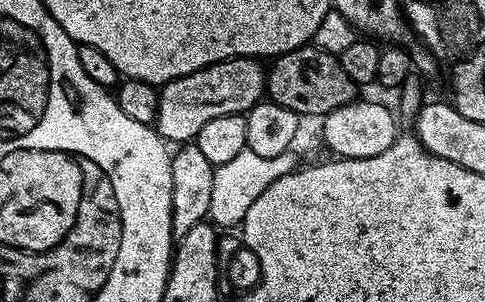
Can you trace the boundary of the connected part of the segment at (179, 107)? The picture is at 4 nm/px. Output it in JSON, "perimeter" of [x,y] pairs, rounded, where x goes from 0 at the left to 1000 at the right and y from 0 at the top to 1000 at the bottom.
{"perimeter":[[[480,189],[412,235],[396,235],[332,285],[322,437],[351,474],[398,470],[412,421],[423,421],[452,381],[503,381],[530,334],[542,331],[546,301],[548,228],[538,199],[522,189]]]}

